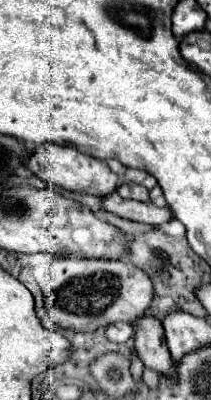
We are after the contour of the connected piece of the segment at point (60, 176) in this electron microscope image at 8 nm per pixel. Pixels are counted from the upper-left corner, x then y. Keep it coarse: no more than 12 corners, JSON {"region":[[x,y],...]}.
{"region":[[43,144],[27,168],[69,192],[107,196],[121,184],[151,190],[143,170],[113,174],[75,148]]}

